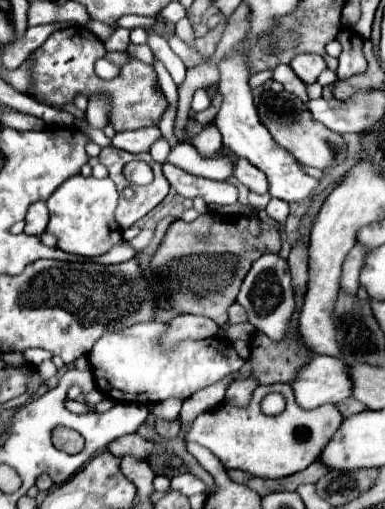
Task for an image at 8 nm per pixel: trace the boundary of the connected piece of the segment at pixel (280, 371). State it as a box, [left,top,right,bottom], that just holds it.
[250,314,310,384]

